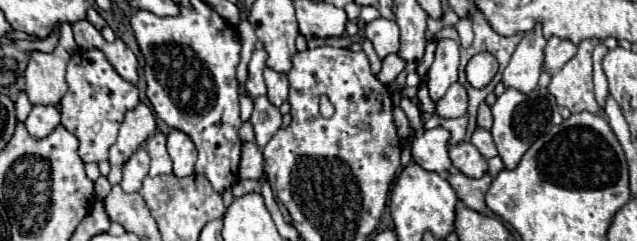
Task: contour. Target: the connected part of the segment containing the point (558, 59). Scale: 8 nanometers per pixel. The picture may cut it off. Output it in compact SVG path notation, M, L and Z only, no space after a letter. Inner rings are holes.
M549 38L547 48L545 48L545 64L543 70L549 70L551 74L559 70L565 62L569 62L577 54L577 46L573 42L565 42L565 38Z

